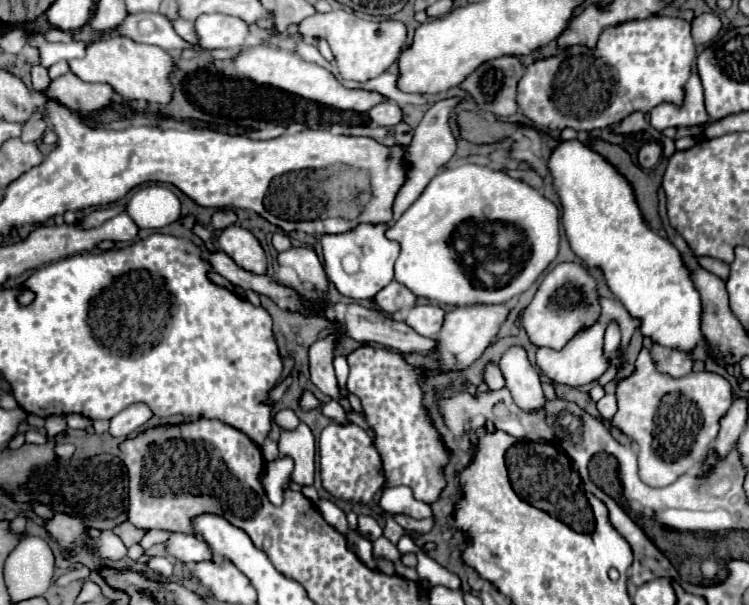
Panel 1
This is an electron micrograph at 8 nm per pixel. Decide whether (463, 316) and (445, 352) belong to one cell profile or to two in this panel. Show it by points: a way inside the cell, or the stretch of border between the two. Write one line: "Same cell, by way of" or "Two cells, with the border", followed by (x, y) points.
Same cell, by way of (447, 346)

